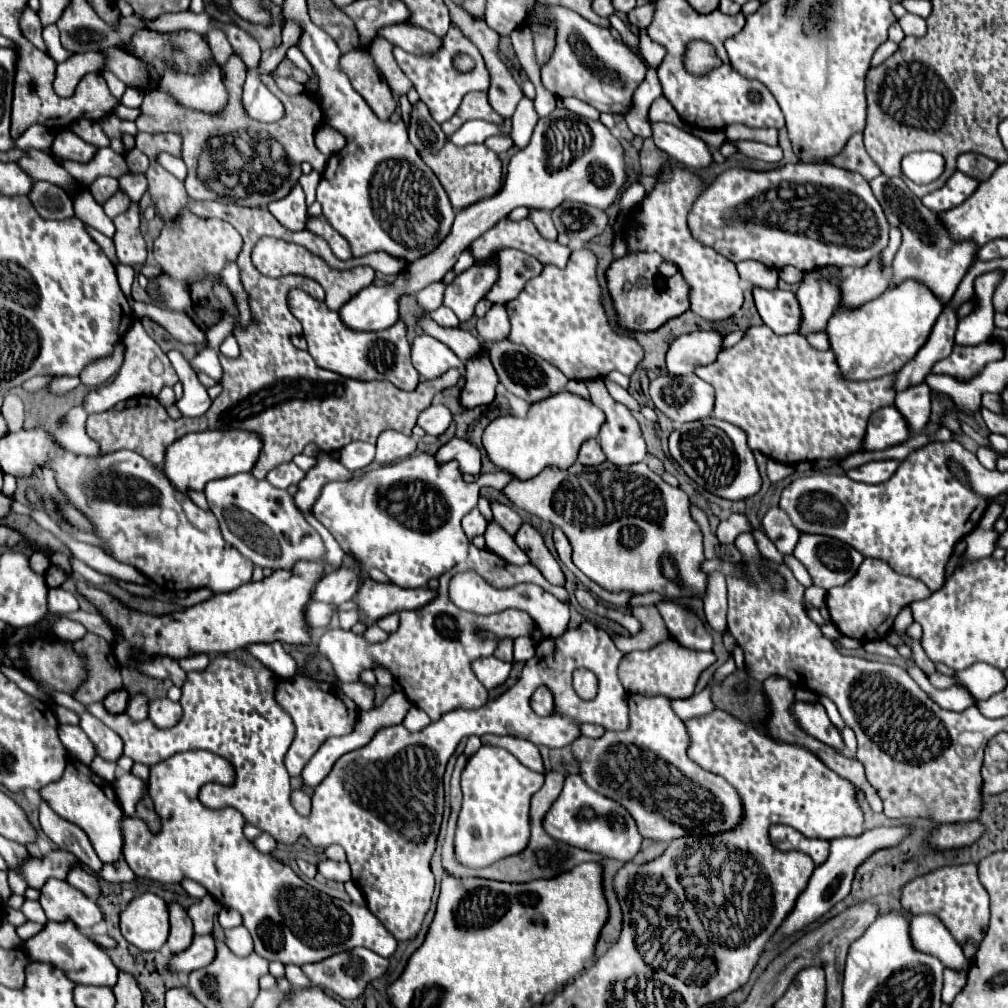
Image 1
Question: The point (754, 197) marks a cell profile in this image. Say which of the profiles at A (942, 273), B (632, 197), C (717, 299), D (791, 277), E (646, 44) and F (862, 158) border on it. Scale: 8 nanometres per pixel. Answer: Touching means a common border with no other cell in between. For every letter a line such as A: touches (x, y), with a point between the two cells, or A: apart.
A: touches (879, 203)
B: apart
C: touches (700, 241)
D: touches (793, 267)
E: apart
F: touches (848, 169)

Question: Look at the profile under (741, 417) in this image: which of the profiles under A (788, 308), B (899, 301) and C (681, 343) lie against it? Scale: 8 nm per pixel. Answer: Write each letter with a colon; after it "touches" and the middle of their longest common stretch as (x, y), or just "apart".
A: touches (778, 333)
B: touches (853, 380)
C: touches (708, 363)

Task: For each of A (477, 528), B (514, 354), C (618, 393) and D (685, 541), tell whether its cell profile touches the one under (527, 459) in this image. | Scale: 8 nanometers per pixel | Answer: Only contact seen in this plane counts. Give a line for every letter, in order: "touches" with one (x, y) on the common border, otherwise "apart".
A: apart
B: touches (547, 397)
C: apart
D: touches (543, 470)

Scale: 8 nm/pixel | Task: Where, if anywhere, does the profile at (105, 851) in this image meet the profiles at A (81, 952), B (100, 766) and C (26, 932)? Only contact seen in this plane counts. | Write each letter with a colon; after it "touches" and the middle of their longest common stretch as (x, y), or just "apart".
A: apart
B: touches (99, 775)
C: apart

